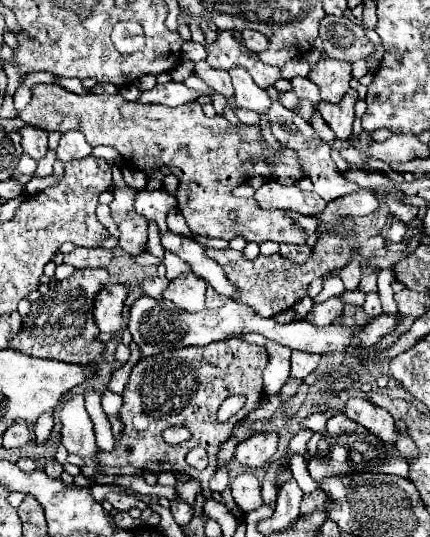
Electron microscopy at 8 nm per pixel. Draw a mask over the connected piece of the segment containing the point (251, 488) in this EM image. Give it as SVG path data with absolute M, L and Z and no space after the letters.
M242 473L238 475L232 483L232 497L236 501L236 505L248 513L248 511L254 511L258 509L264 501L262 501L262 495L260 495L260 481L252 475L252 473Z

